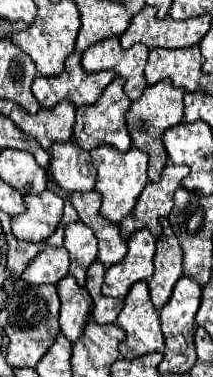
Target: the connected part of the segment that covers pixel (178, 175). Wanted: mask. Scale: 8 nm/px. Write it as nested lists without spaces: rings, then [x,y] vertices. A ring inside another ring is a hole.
[[[168,163],[160,175],[160,181],[150,181],[144,187],[136,201],[136,207],[120,223],[124,239],[128,239],[138,229],[148,229],[154,237],[160,235],[160,217],[166,217],[174,207],[174,191],[180,187],[180,181],[184,179],[184,175],[188,175],[188,171],[188,165]]]

